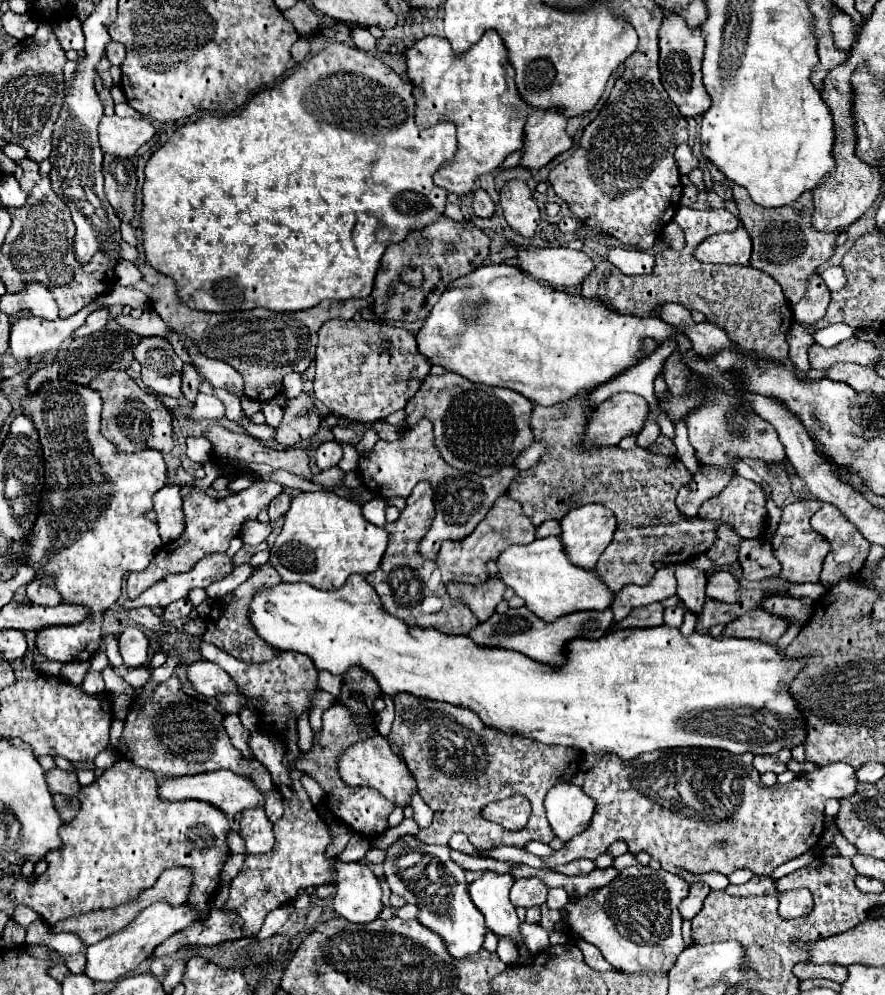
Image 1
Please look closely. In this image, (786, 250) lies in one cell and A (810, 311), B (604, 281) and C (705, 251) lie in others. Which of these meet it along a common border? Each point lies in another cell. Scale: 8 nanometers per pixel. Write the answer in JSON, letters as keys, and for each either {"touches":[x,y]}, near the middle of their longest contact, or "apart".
{"A":{"touches":[804,292]},"B":{"touches":[774,279]},"C":{"touches":[751,242]}}

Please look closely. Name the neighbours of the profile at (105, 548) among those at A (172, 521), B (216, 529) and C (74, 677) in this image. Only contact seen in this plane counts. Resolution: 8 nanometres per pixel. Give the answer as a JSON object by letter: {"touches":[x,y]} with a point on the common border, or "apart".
{"A":{"touches":[158,533]},"B":{"touches":[149,563]},"C":{"touches":[77,661]}}

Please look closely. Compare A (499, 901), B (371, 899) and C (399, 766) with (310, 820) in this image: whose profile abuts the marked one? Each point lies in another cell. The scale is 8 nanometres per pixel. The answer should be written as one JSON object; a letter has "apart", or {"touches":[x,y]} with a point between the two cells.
{"A":"apart","B":{"touches":[333,871]},"C":"apart"}

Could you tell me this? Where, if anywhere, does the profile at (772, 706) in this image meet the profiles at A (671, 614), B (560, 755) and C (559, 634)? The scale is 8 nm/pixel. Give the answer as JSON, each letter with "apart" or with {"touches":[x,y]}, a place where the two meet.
{"A":{"touches":[669,626]},"B":{"touches":[485,723]},"C":{"touches":[535,659]}}

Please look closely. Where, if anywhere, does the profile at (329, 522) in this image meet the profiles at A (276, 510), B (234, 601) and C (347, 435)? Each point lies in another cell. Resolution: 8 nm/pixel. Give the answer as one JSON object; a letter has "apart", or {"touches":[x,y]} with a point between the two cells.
{"A":{"touches":[289,506]},"B":{"touches":[276,570]},"C":"apart"}

